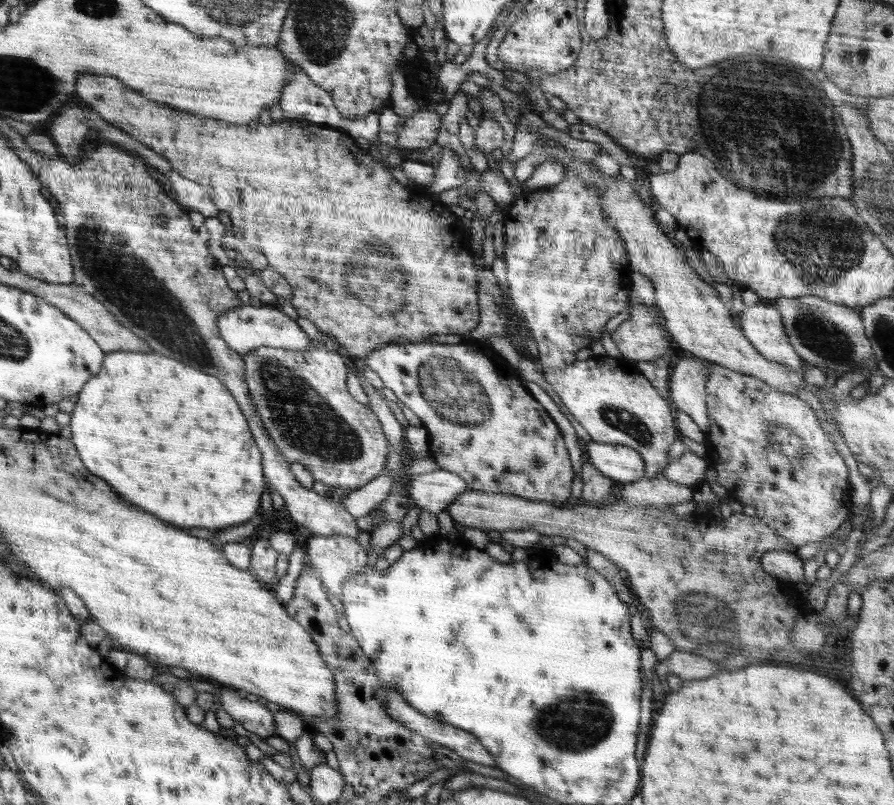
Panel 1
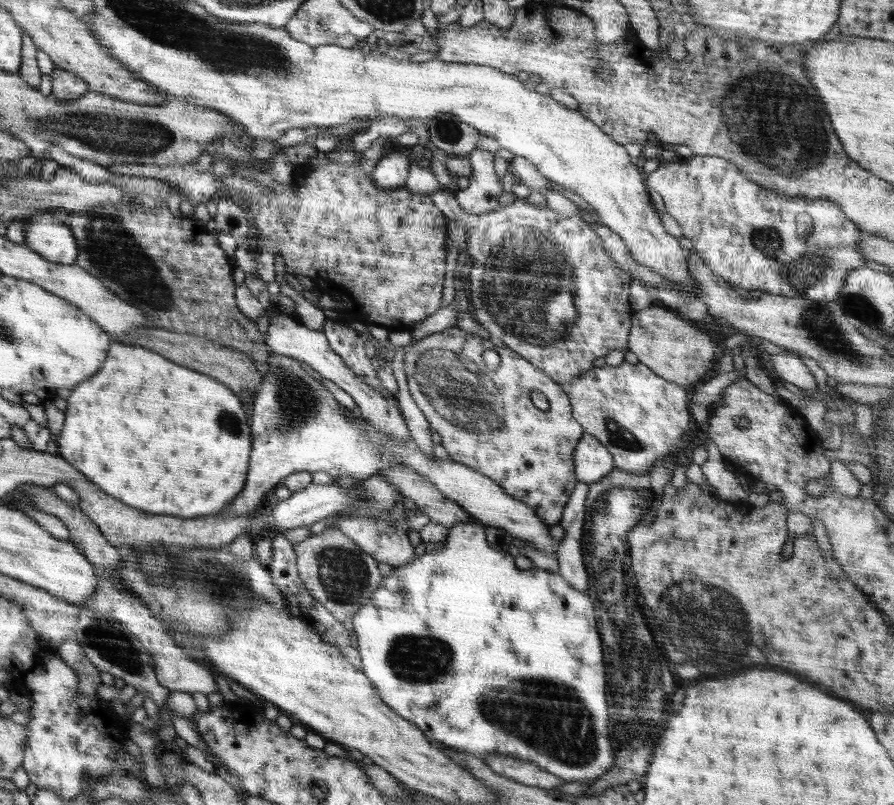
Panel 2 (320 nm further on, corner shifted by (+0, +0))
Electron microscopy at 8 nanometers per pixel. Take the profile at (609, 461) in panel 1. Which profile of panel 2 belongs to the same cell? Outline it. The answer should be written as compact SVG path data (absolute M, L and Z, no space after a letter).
M584 434L574 451L576 480L591 485L614 469L614 461L610 451L596 438Z

